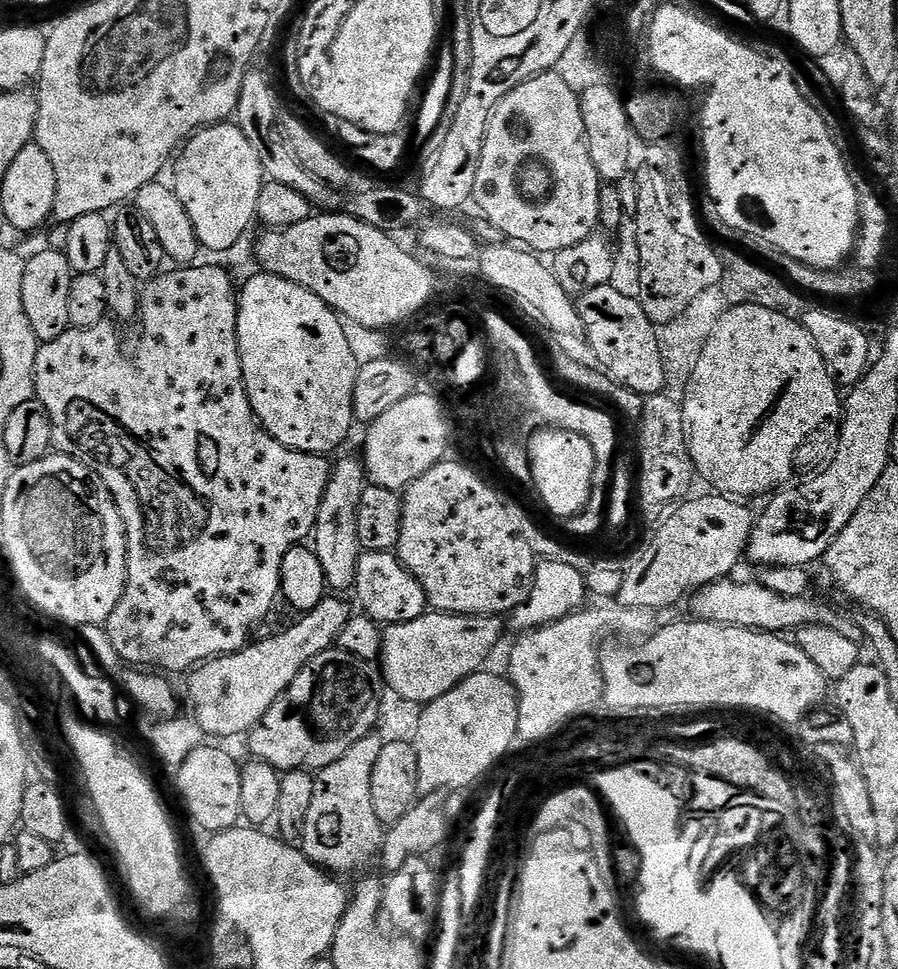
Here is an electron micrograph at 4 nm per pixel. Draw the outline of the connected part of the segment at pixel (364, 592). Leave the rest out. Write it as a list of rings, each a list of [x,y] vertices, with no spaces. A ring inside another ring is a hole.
[[[361,551],[358,558],[354,595],[356,595],[357,602],[360,603],[359,611],[381,626],[414,622],[414,618],[429,611],[428,599],[418,578],[414,578],[414,574],[405,570],[395,551]]]

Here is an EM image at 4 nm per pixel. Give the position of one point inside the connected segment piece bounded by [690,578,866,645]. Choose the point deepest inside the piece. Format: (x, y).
(726, 602)

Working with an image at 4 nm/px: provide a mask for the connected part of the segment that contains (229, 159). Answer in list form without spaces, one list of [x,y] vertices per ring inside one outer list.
[[[225,122],[201,128],[183,145],[179,156],[175,161],[176,197],[194,222],[201,249],[230,251],[257,219],[259,192],[266,177],[256,151],[235,122]]]

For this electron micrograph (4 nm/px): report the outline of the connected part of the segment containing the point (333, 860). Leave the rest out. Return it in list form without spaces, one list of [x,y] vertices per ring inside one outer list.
[[[379,734],[362,738],[338,762],[330,762],[330,766],[315,773],[314,798],[306,813],[302,851],[329,873],[356,872],[381,851],[385,829],[378,814],[374,814],[374,802],[370,802],[370,774],[374,774],[374,762],[378,762],[385,743],[385,737]]]

